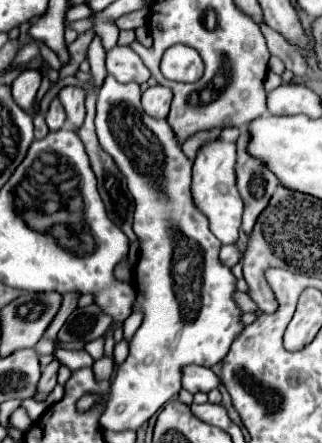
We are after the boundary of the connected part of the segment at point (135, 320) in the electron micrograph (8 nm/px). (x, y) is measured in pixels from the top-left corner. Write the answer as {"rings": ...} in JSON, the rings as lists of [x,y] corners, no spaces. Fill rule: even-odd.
{"rings":[[[137,310],[135,314],[131,314],[131,316],[125,320],[123,332],[125,332],[125,340],[127,340],[127,342],[131,342],[131,338],[133,338],[135,332],[139,330],[141,322],[143,322],[143,312],[139,312],[139,310]]]}

